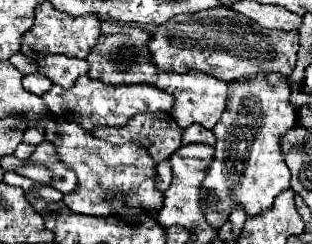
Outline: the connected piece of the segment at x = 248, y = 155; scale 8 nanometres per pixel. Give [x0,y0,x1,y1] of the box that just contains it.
[203,76,295,228]

